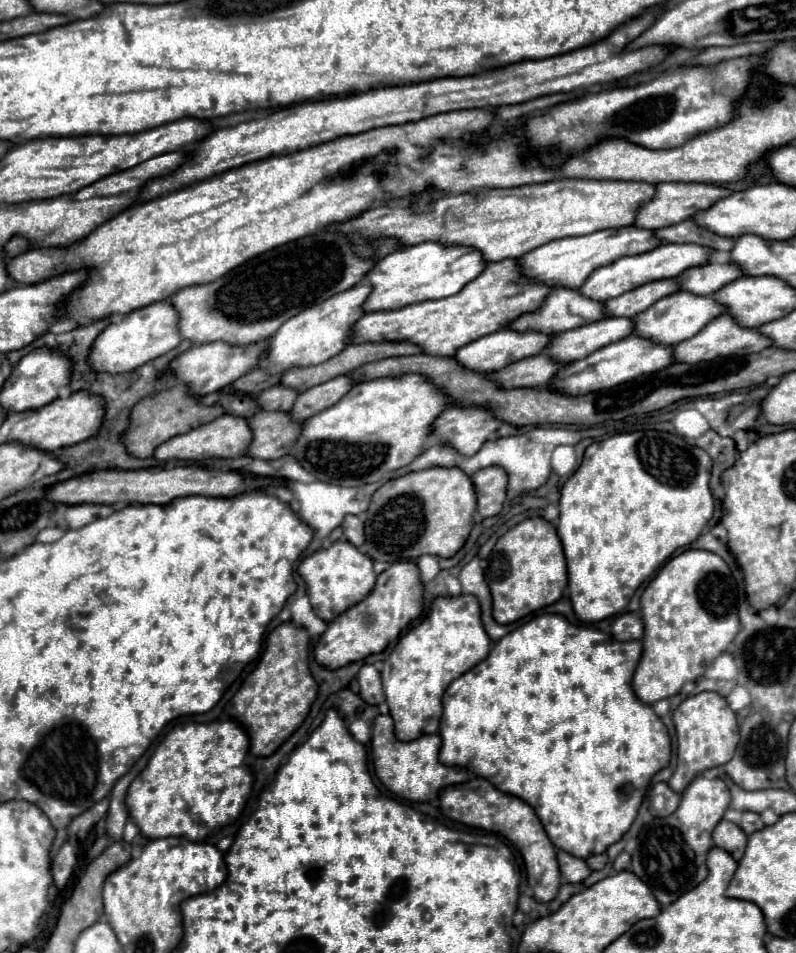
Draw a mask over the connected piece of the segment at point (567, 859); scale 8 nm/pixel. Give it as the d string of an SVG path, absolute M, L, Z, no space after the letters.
M558 852L558 864L560 864L560 870L562 870L562 876L566 882L570 884L576 884L576 882L582 882L584 878L590 876L590 868L586 864L586 860L582 858L576 858L568 852Z

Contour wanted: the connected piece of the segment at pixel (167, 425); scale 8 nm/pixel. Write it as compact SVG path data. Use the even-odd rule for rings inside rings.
M176 384L170 386L166 390L154 392L146 398L140 398L132 410L130 410L130 418L128 418L128 428L122 434L122 442L126 446L126 452L134 458L150 458L154 448L160 446L162 442L178 436L178 434L186 434L192 428L198 428L202 424L208 424L210 420L222 416L224 410L220 406L200 406L196 402L194 396L186 394L186 386L184 384Z

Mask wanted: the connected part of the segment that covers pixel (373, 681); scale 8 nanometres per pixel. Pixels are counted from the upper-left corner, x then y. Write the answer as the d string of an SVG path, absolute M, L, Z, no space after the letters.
M364 664L360 668L358 682L360 682L360 696L368 704L382 704L386 700L384 698L384 690L382 690L380 672L372 664Z

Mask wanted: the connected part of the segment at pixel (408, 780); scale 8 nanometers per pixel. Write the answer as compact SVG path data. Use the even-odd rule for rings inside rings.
M378 716L372 726L372 760L374 770L382 784L394 792L396 796L402 796L412 802L430 802L436 800L438 794L454 784L468 782L474 774L466 768L450 768L440 764L438 750L440 750L440 736L438 734L426 734L412 742L400 742L394 736L394 722L390 716Z

